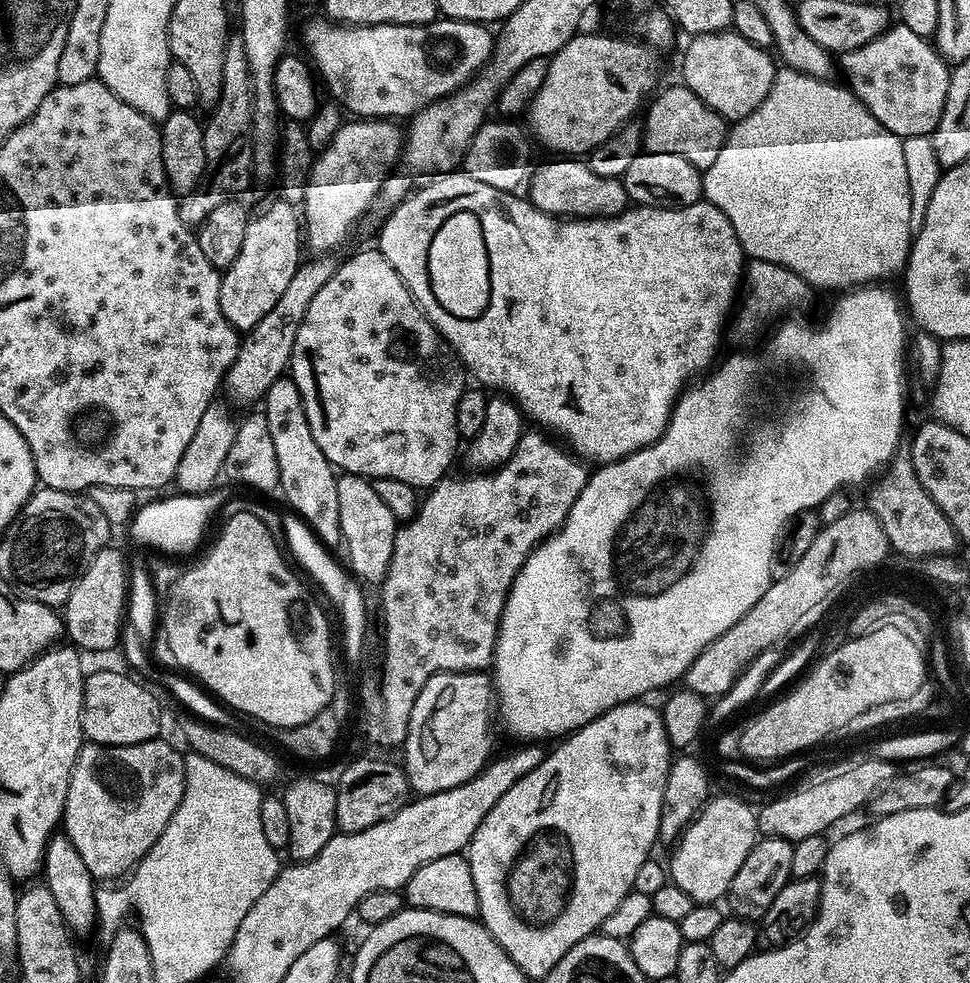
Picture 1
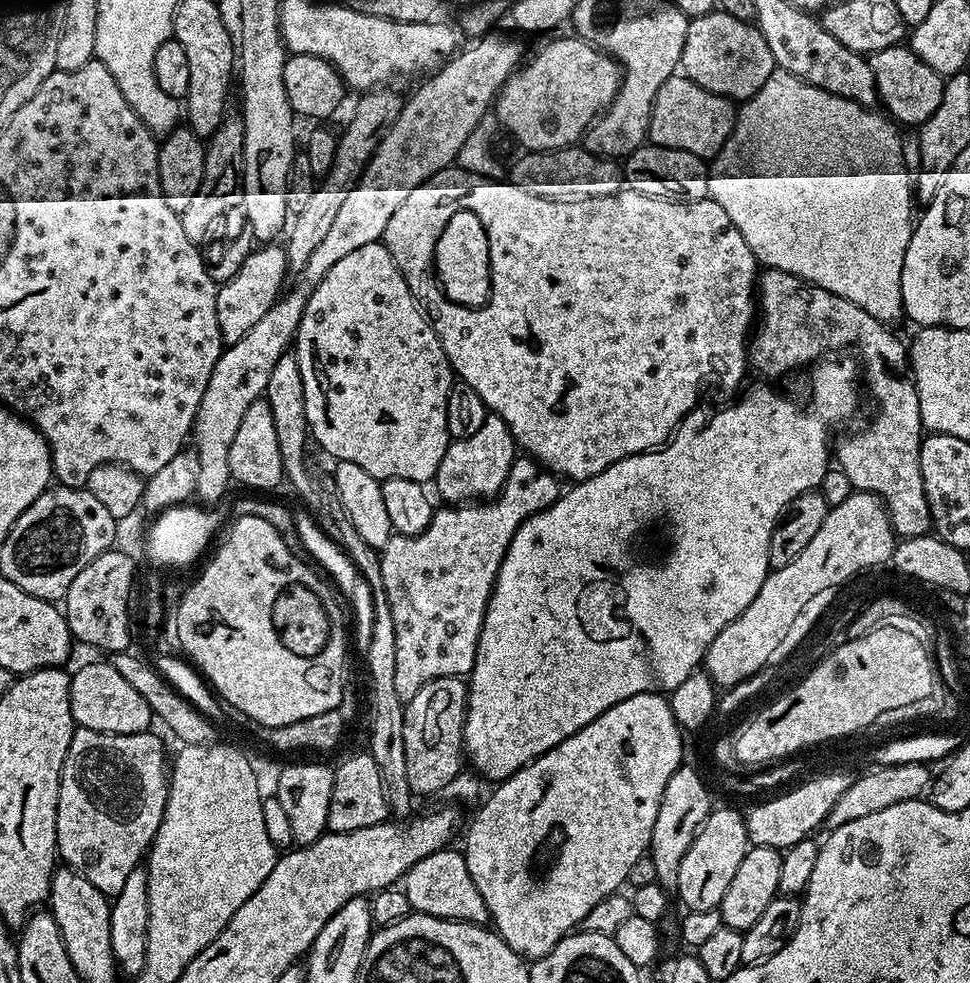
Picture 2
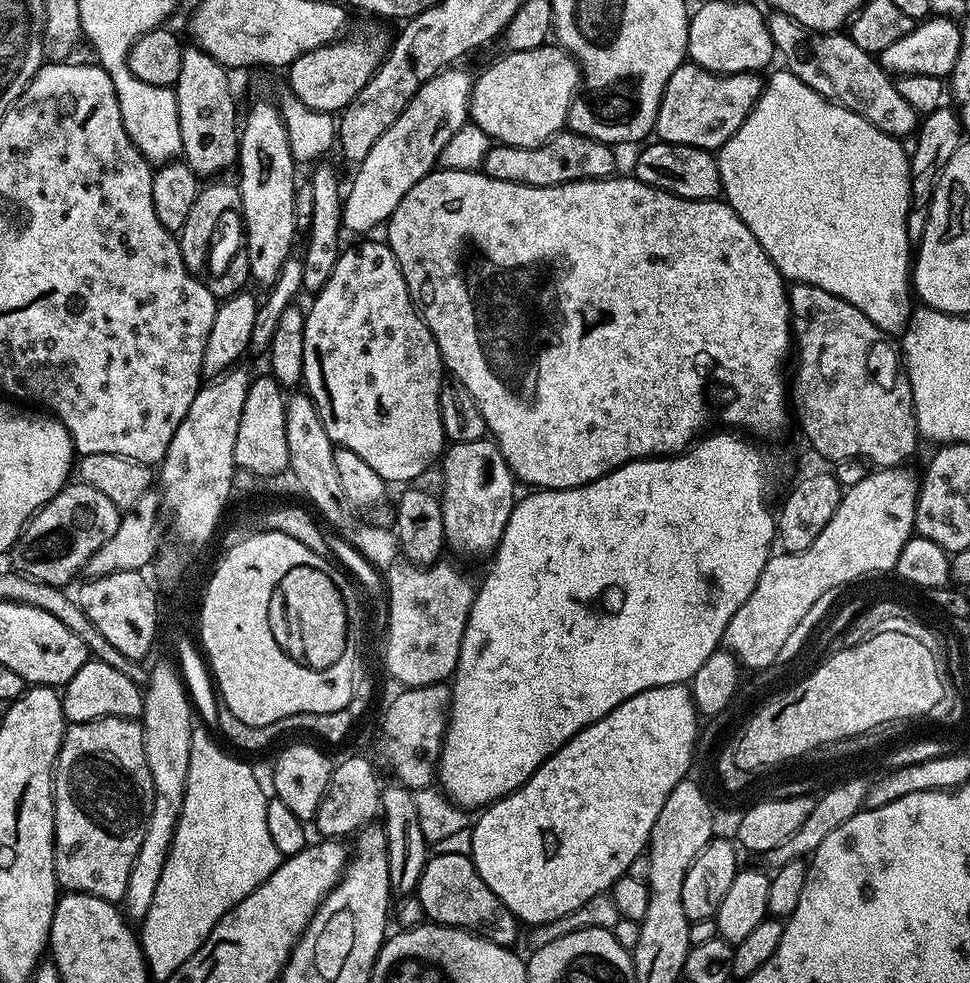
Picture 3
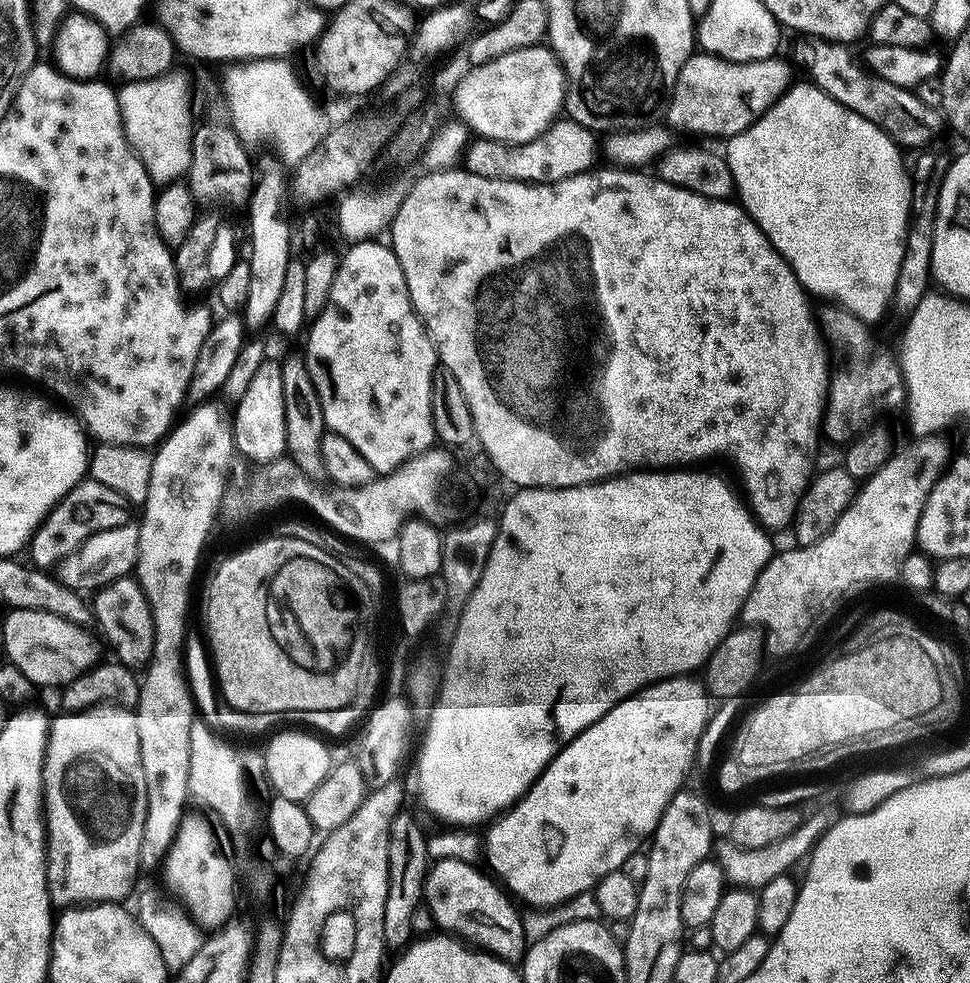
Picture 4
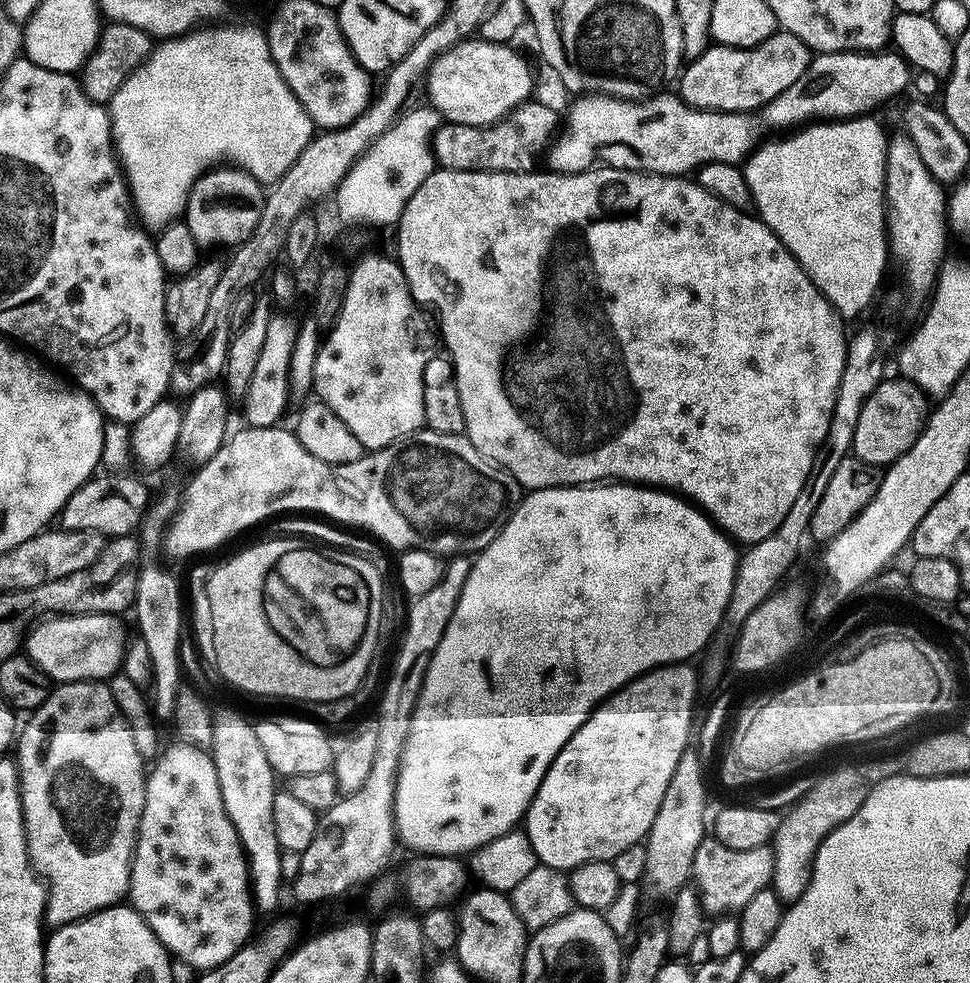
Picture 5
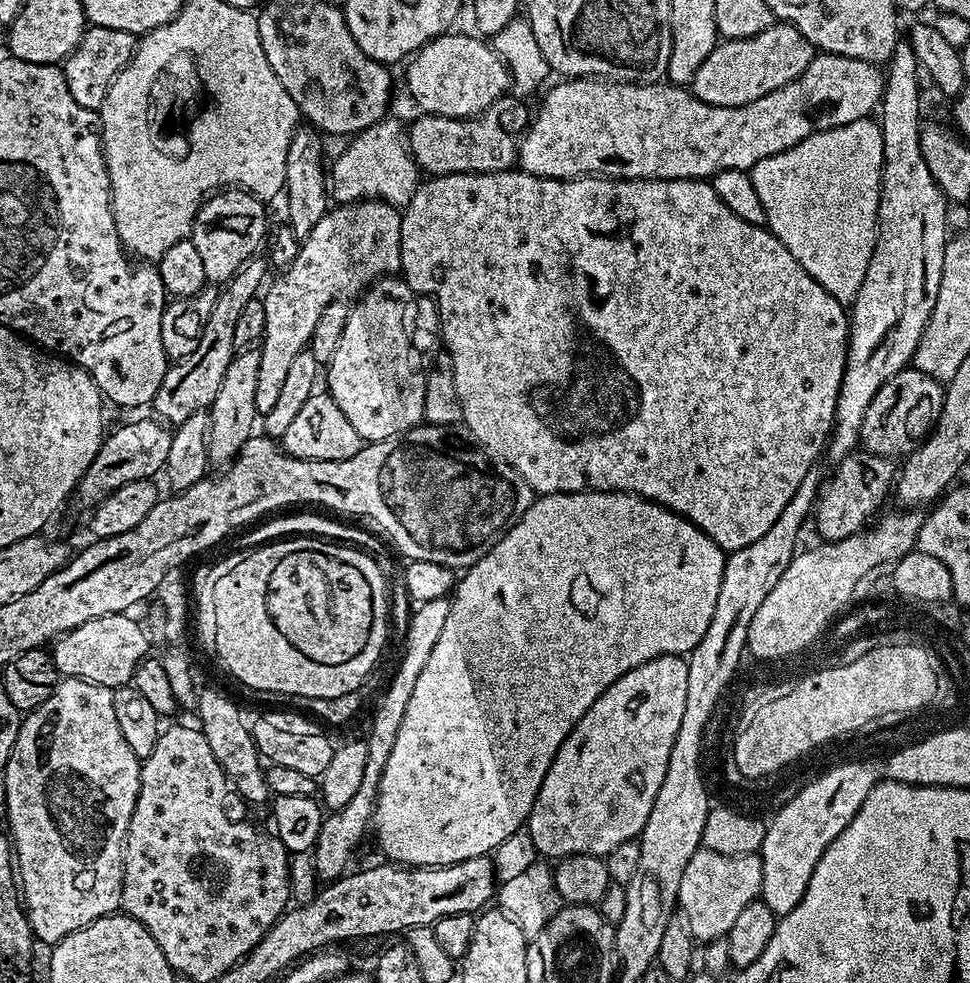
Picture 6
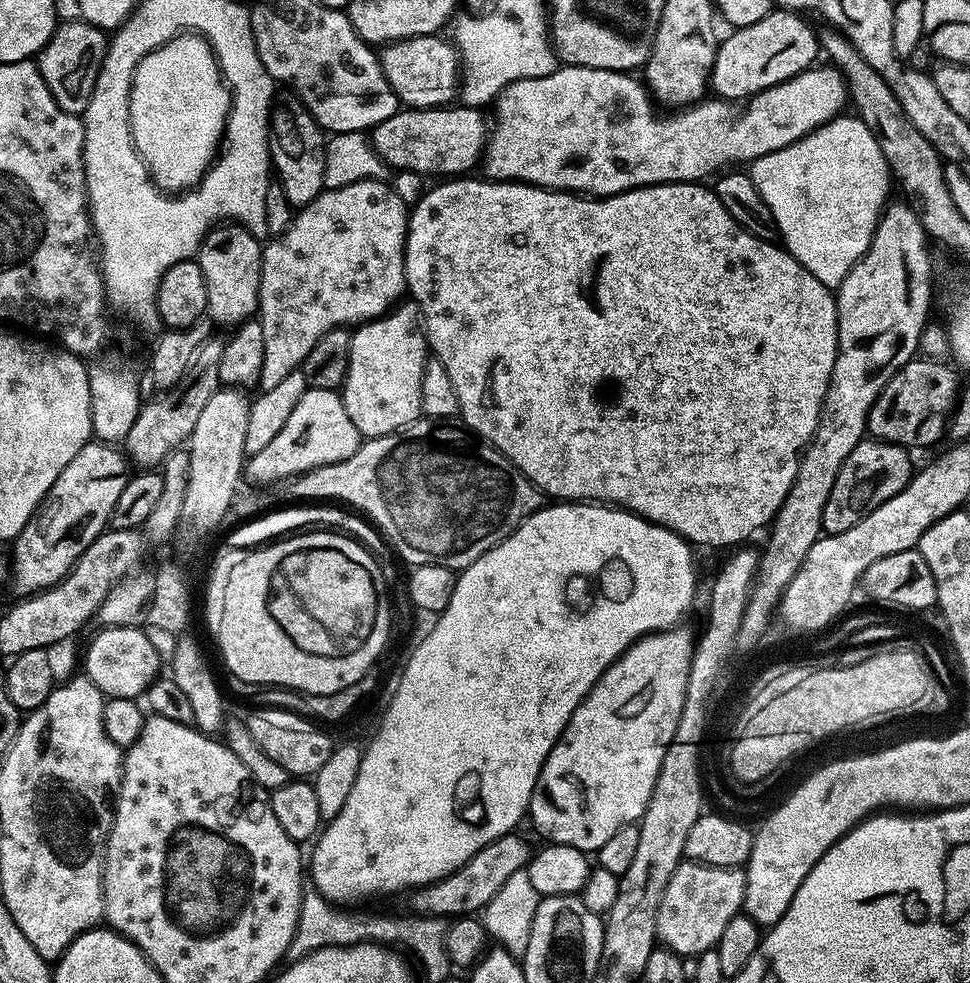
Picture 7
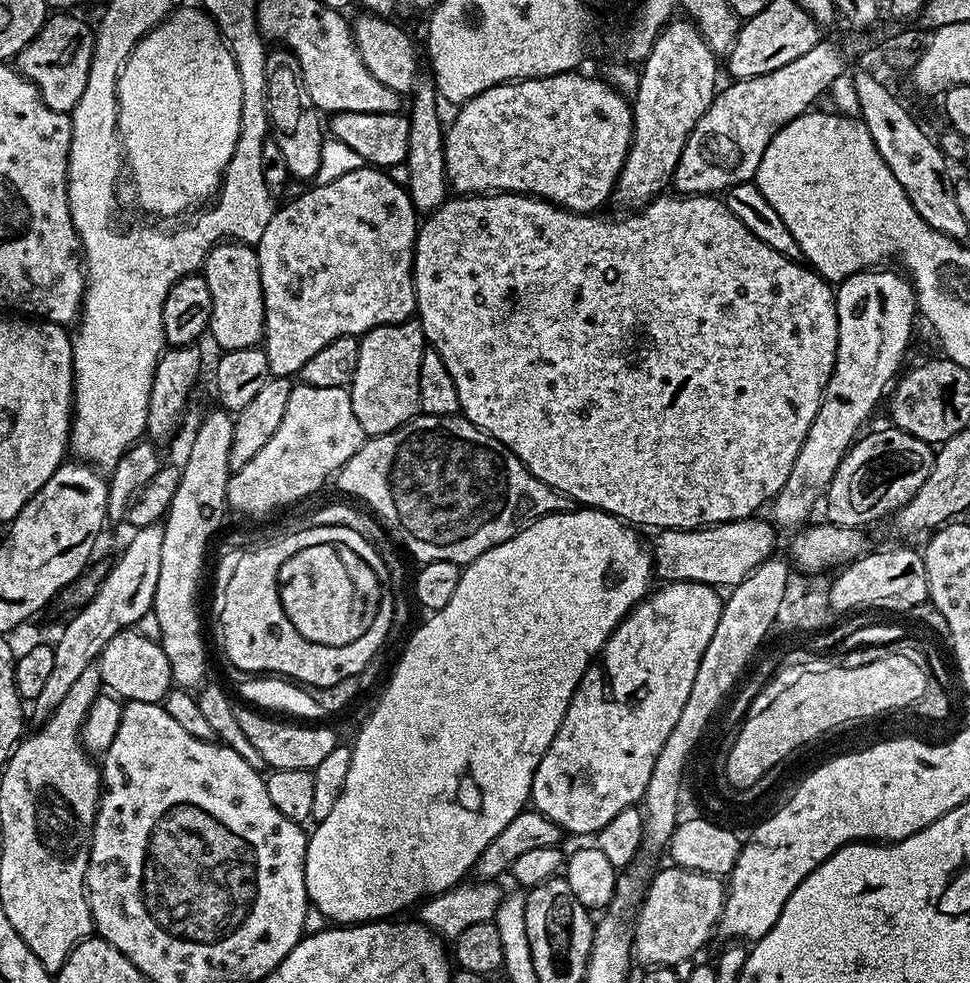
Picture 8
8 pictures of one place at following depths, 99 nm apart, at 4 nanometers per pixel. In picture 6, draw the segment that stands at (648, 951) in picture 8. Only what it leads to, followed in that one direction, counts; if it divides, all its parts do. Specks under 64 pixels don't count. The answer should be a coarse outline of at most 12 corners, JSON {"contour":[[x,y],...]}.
{"contour":[[701,847],[678,908],[693,941],[727,937],[757,899],[762,862]]}

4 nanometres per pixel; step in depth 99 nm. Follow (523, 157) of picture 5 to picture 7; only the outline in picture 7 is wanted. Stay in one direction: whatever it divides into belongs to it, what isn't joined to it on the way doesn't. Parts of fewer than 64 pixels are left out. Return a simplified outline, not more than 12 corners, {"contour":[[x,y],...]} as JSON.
{"contour":[[409,108],[371,129],[389,169],[468,174],[490,135],[479,108]]}

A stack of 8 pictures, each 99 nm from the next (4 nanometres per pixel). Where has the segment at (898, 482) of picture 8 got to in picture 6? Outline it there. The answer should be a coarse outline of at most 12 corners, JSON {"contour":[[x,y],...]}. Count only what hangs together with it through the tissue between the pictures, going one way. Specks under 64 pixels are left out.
{"contour":[[857,450],[819,493],[821,541],[850,538],[893,491],[893,461]]}

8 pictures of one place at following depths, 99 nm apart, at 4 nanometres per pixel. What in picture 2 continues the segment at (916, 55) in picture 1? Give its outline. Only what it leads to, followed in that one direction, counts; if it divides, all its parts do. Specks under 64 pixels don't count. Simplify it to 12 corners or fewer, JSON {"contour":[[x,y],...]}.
{"contour":[[911,47],[871,53],[879,103],[897,125],[938,110],[945,77]]}

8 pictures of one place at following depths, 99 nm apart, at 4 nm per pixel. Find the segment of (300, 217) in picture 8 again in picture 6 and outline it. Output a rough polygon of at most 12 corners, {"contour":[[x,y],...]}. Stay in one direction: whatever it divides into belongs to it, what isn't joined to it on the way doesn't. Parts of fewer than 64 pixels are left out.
{"contour":[[329,207],[263,293],[257,413],[335,300],[399,273],[402,212]]}

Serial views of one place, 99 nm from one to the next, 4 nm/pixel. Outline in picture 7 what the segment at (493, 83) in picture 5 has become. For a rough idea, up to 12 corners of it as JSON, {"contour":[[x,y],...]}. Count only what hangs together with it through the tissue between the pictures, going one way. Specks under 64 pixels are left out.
{"contour":[[439,35],[383,45],[380,65],[401,105],[439,108],[462,80]]}

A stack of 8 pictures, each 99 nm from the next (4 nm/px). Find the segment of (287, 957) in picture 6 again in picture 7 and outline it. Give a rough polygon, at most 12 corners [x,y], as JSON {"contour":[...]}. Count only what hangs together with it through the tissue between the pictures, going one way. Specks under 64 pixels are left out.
{"contour":[[499,836],[454,874],[415,889],[411,911],[479,913],[534,852]]}

